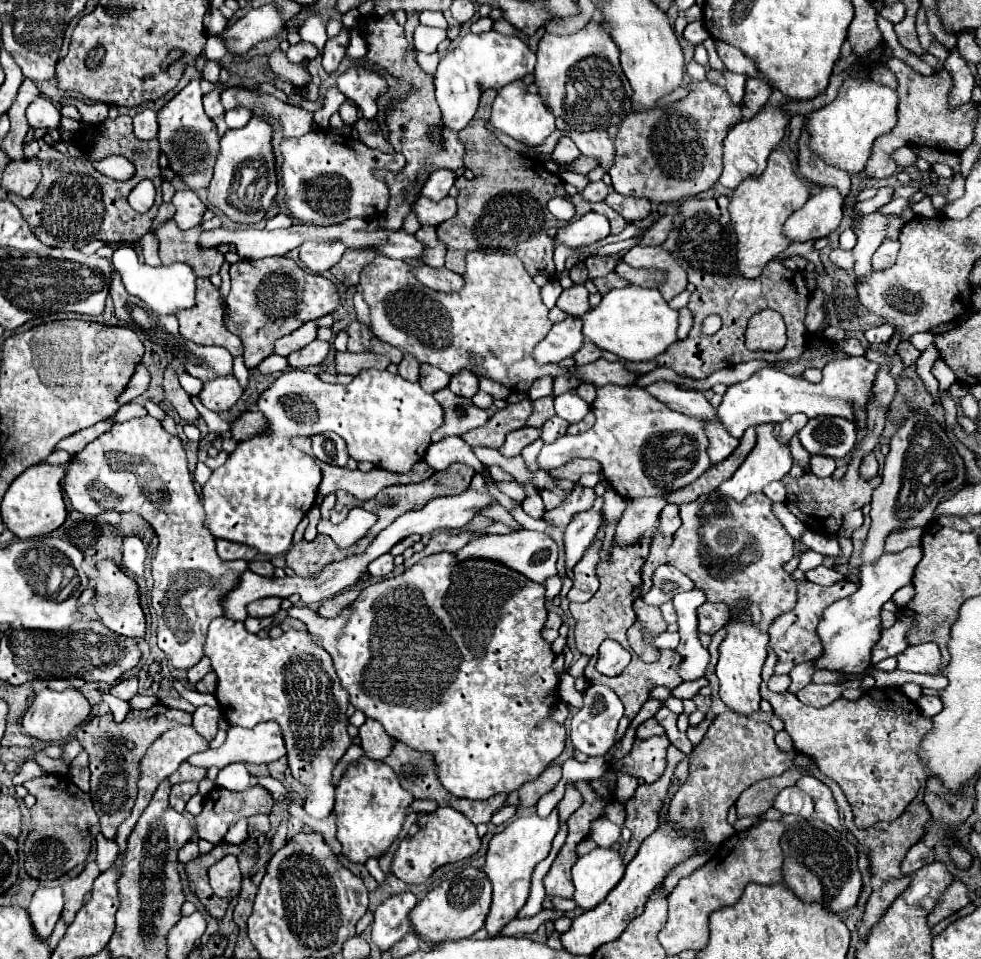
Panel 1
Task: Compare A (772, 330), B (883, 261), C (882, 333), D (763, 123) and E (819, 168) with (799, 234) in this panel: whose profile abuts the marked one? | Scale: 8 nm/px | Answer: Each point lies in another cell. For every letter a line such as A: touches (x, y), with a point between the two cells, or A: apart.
A: apart
B: apart
C: apart
D: apart
E: touches (834, 188)

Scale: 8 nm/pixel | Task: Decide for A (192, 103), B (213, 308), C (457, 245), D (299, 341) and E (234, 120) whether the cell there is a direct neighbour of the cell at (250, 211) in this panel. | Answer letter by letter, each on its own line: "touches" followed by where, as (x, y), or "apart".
A: touches (214, 165)
B: apart
C: apart
D: apart
E: touches (244, 125)

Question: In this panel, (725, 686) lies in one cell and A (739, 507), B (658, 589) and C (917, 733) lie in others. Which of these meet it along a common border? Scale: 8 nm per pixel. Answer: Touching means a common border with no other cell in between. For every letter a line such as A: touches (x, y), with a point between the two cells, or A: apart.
A: touches (740, 599)
B: apart
C: touches (761, 672)

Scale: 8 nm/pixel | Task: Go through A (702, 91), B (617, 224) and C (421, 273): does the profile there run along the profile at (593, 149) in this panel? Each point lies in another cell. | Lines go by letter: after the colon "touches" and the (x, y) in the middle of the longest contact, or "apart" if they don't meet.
A: touches (614, 151)
B: apart
C: apart

